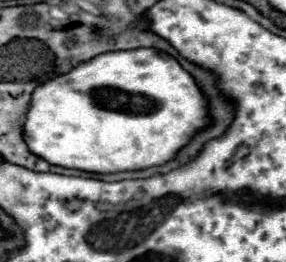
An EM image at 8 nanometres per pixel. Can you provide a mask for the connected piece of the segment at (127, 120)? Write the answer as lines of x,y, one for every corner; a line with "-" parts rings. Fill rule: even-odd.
158,49
102,53
78,65
68,75
38,85
24,121
24,139
30,151
52,165
88,173
140,171
176,159
178,151
190,143
190,137
210,127
208,99
194,77
174,57
160,53

